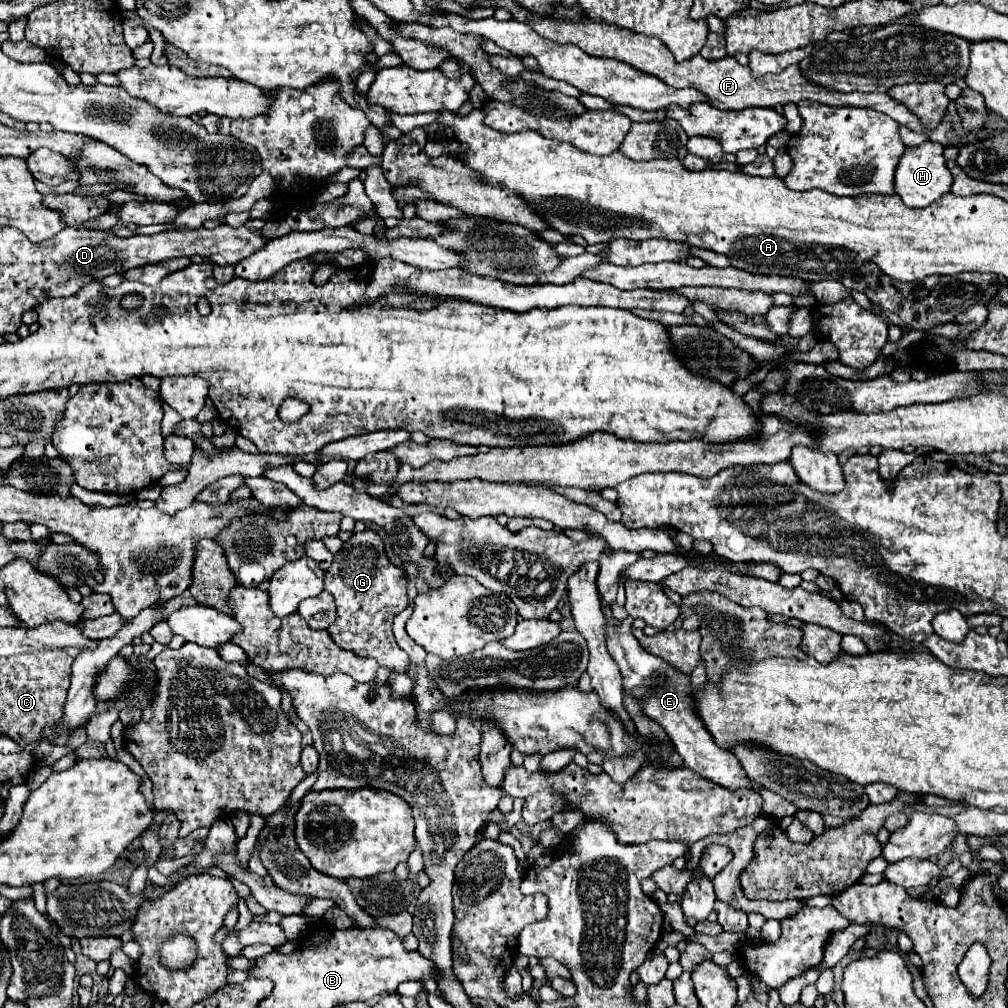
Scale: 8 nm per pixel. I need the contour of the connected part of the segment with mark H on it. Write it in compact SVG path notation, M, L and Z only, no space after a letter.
M925 141L919 147L907 147L895 171L895 193L901 195L907 207L913 209L927 207L951 191L953 175L947 169L947 159L943 157L943 149L945 149L943 145L937 145L933 141Z

